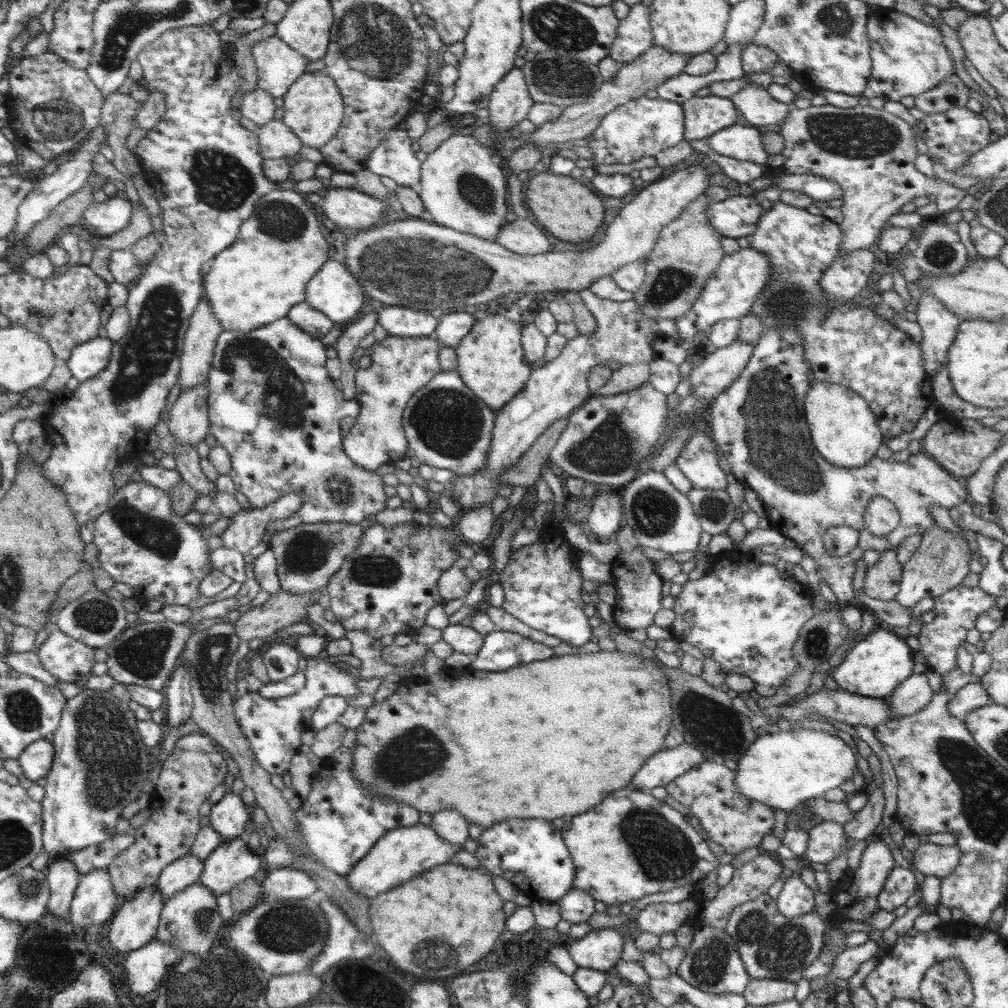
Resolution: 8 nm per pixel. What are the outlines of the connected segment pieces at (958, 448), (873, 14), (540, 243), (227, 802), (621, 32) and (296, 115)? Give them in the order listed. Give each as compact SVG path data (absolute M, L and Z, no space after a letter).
M941 418L926 432L921 443L922 451L932 457L932 460L941 468L944 468L955 478L966 481L977 472L986 457L1001 445L1004 438L1005 435L992 427L985 426L978 419L958 418L958 420L948 422L948 420Z
M873 8L868 16L867 36L871 49L871 70L868 84L863 92L866 98L882 98L884 102L888 100L900 101L904 96L918 96L926 92L929 88L938 86L946 76L955 74L954 62L951 54L944 45L943 32L934 26L928 26L908 14L901 14L894 9Z
M517 218L504 224L495 241L510 252L524 256L547 254L552 251L544 232L536 224L524 218Z
M229 792L212 805L205 822L220 834L222 841L236 840L238 836L247 835L251 820L250 811L250 806L244 803L240 795Z
M633 4L626 18L619 20L617 36L609 49L609 58L621 65L633 62L640 54L654 46L649 24L649 7Z
M323 71L304 72L283 96L284 116L281 122L302 142L303 146L322 148L339 132L343 124L343 100L338 87Z

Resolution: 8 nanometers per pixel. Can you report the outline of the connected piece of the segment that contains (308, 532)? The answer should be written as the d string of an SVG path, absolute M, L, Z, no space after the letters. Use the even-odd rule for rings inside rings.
M339 522L300 524L295 528L278 531L268 544L279 566L277 575L281 589L296 594L324 590L330 577L342 566L345 556L361 544L364 532L360 523Z

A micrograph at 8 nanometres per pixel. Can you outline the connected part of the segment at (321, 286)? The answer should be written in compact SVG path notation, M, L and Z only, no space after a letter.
M339 256L329 258L327 262L316 272L306 285L305 301L325 314L333 324L343 324L352 320L358 312L367 309L367 302L364 301L365 294L360 283L352 275Z

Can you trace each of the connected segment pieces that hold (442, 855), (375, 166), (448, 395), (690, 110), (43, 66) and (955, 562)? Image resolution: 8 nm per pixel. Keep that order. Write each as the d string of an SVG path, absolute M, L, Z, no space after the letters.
M418 823L412 826L404 826L386 831L372 845L372 849L364 858L360 859L346 875L346 882L354 894L360 894L360 898L376 898L382 892L388 892L390 888L396 888L404 882L408 882L412 876L418 876L430 868L439 864L451 862L460 847L448 844L442 840L430 826Z
M395 128L390 130L370 153L366 161L366 169L380 176L388 176L400 186L416 189L420 187L422 156L416 151L415 144L410 140L407 132Z
M440 370L426 386L410 397L401 421L408 446L410 450L414 450L416 460L424 465L450 470L458 476L471 476L481 470L486 463L486 453L492 441L495 413L494 409L486 406L486 403L464 384L456 370Z
M694 95L681 106L684 110L684 137L688 140L706 140L716 132L742 122L739 110L729 98Z
M45 50L42 56L17 58L8 69L6 77L9 80L10 91L4 101L9 113L11 128L15 138L30 150L34 150L44 160L53 160L60 154L78 150L82 140L88 139L91 133L99 126L100 114L104 98L102 92L96 88L86 70L71 68L56 54Z
M935 524L921 536L916 553L903 564L900 588L896 593L895 602L904 609L912 609L924 598L934 600L948 590L962 585L964 578L971 571L970 556L971 551L966 540Z

